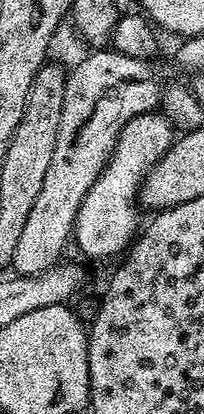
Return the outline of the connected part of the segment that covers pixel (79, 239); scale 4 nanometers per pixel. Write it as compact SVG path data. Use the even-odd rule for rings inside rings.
M155 111L140 117L144 119L144 124L135 124L132 120L126 122L123 133L116 140L116 147L100 171L100 176L90 186L76 215L74 244L92 260L104 260L107 256L119 257L133 243L138 232L136 208L138 209L140 183L144 181L146 173L166 154L174 139L171 124L152 124L152 120L168 122L167 116Z

